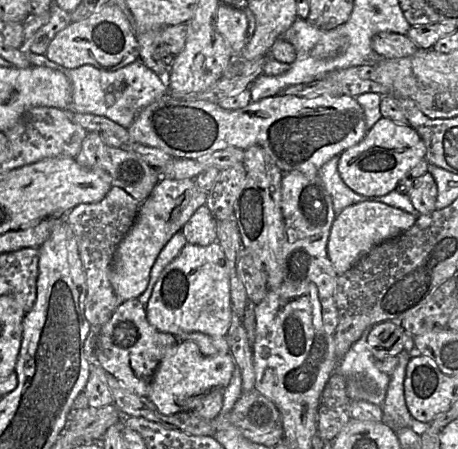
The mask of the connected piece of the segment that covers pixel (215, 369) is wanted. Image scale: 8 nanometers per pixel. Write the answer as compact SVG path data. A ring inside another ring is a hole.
M179 341L179 345L159 364L148 398L164 415L194 410L211 392L226 389L235 369L236 364L230 353L205 355L195 342Z

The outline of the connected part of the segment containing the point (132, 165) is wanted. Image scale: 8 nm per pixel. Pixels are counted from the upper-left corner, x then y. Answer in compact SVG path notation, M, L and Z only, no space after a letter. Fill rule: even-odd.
M88 132L75 159L83 168L104 170L111 177L111 188L100 202L80 204L65 217L75 235L86 275L85 317L92 326L102 327L121 305L110 281L116 248L131 229L140 208L162 177L158 169L150 166L137 153L130 149L108 146L97 132Z

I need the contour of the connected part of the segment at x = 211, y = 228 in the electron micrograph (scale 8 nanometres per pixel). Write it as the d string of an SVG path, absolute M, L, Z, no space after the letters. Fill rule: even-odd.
M205 205L193 214L181 231L188 243L208 246L217 241L218 221Z

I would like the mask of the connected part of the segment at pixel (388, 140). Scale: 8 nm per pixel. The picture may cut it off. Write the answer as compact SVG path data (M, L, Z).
M382 117L361 142L339 155L338 171L345 184L356 193L384 196L394 191L399 181L425 156L425 143L414 128Z

